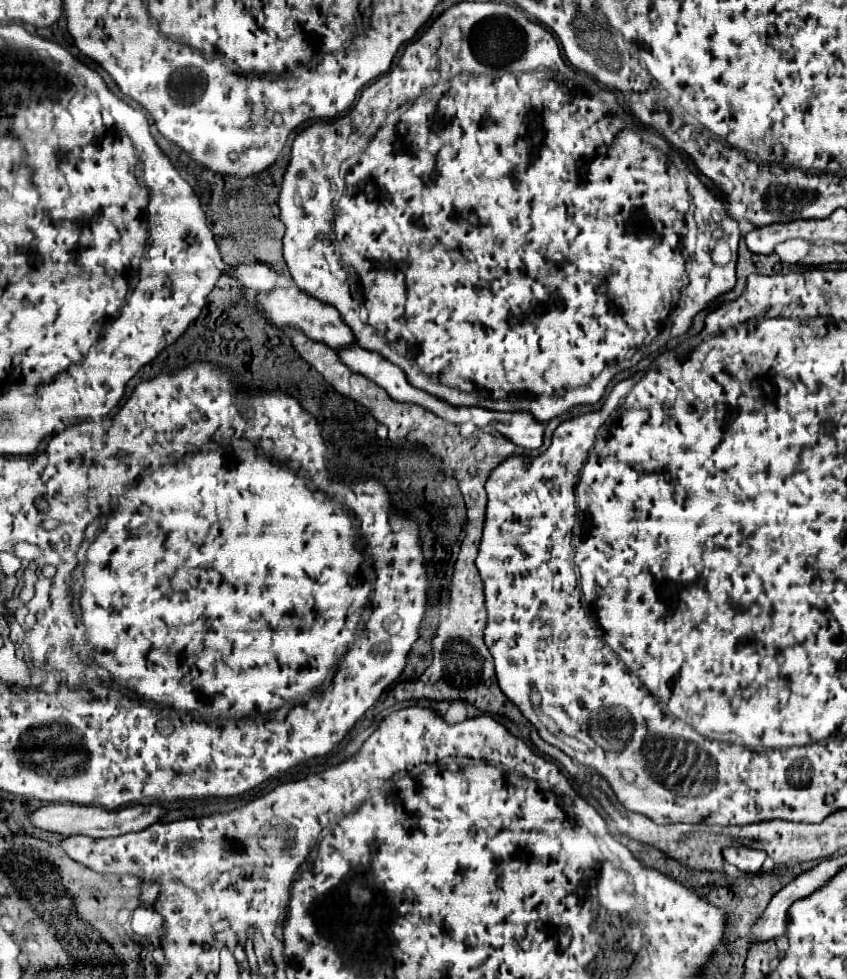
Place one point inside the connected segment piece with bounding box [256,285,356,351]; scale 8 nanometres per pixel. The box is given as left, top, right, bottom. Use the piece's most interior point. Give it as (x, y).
(286, 306)

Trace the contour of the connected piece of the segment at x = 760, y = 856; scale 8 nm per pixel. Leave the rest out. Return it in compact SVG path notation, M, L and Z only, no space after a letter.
M726 847L722 853L724 861L738 867L742 873L760 873L762 863L766 861L766 853L750 847Z

